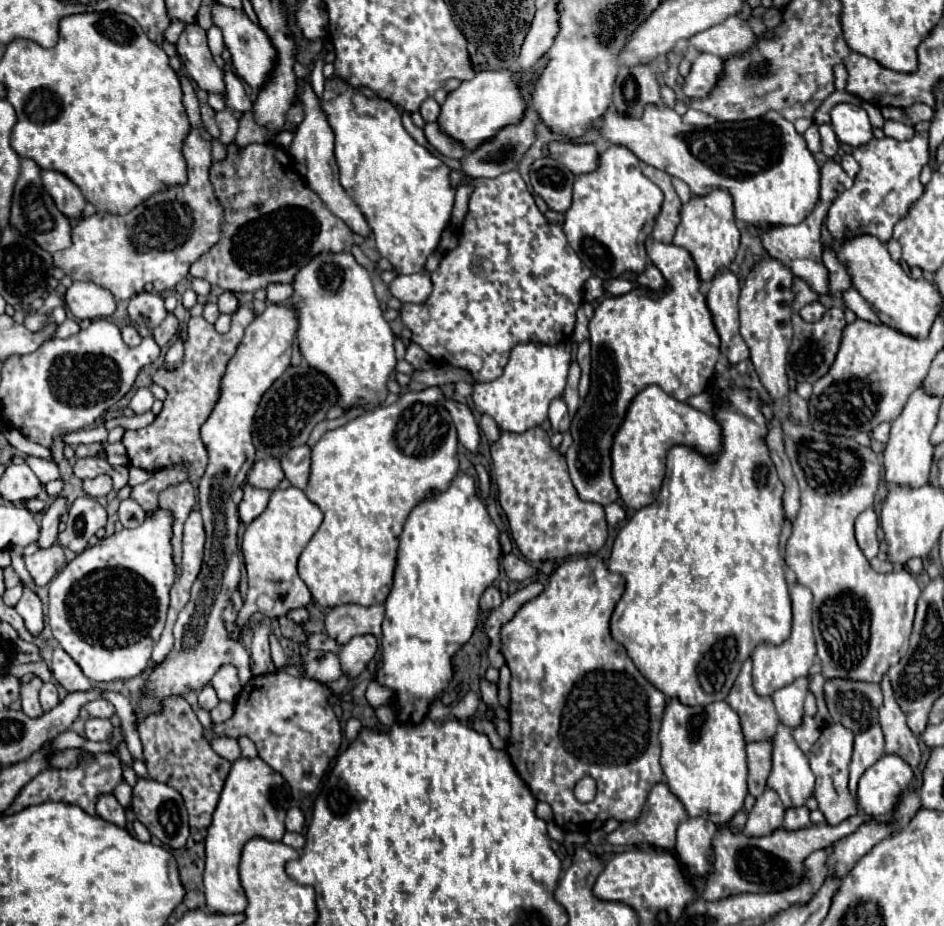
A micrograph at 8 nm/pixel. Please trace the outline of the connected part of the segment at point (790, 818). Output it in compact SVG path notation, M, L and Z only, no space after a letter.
M797 807L797 809L787 809L785 811L783 829L805 829L807 825L813 825L811 819L809 819L809 809L807 807Z

